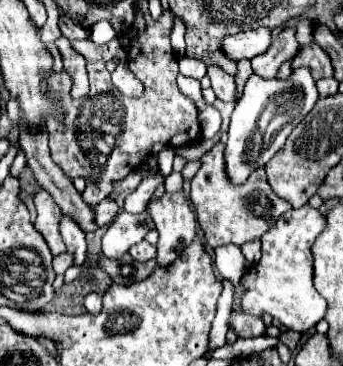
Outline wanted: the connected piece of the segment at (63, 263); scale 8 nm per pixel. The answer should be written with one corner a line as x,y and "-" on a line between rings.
66,251
66,253
62,253
62,255
58,255
58,257
54,257
54,263
52,263
52,267
54,267
54,271
56,271
56,275
62,275
70,265
74,263
74,257

